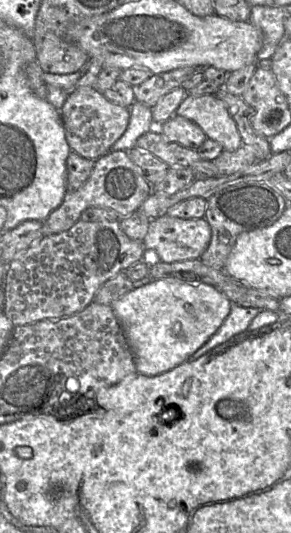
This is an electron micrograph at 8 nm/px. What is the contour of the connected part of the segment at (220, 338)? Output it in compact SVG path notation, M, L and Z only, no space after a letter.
M233 304L230 313L211 338L196 350L186 361L195 361L213 348L220 346L233 337L249 330L253 318L262 310Z

